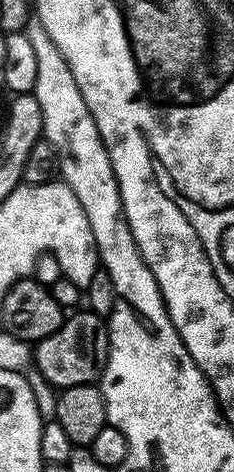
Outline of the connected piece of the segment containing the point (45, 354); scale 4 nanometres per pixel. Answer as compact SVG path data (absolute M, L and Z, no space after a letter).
M78 309L71 315L74 315L71 319L70 316L63 318L56 333L44 337L32 347L34 363L38 366L39 373L54 389L97 384L101 380L102 370L106 368L106 358L110 352L110 337L103 316L96 315L89 309Z

